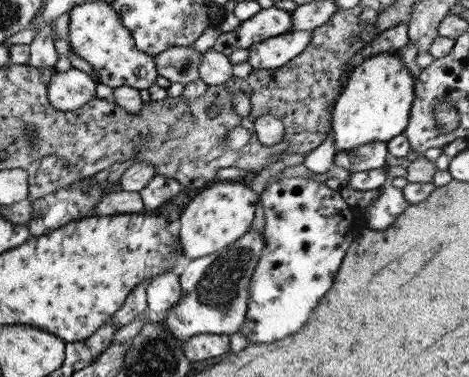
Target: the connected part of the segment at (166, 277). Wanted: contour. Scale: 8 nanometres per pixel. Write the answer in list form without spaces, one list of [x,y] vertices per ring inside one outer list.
[[[168,271],[151,278],[146,285],[148,296],[148,308],[151,316],[163,316],[168,313],[172,306],[180,300],[179,275],[176,272]]]

